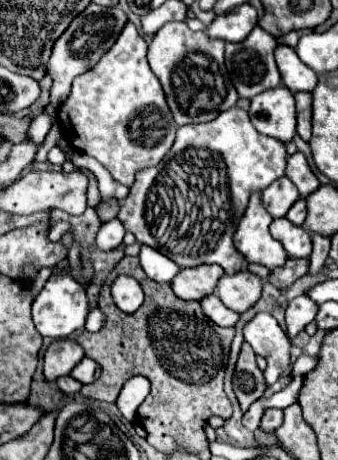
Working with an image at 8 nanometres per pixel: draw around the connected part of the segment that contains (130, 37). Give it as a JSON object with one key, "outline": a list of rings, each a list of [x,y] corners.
{"outline":[[[127,22],[111,50],[91,70],[75,78],[71,94],[57,112],[63,138],[75,150],[99,160],[125,186],[133,186],[139,170],[163,160],[173,146],[177,130],[161,82],[151,72],[145,54],[143,36],[135,24]]]}

